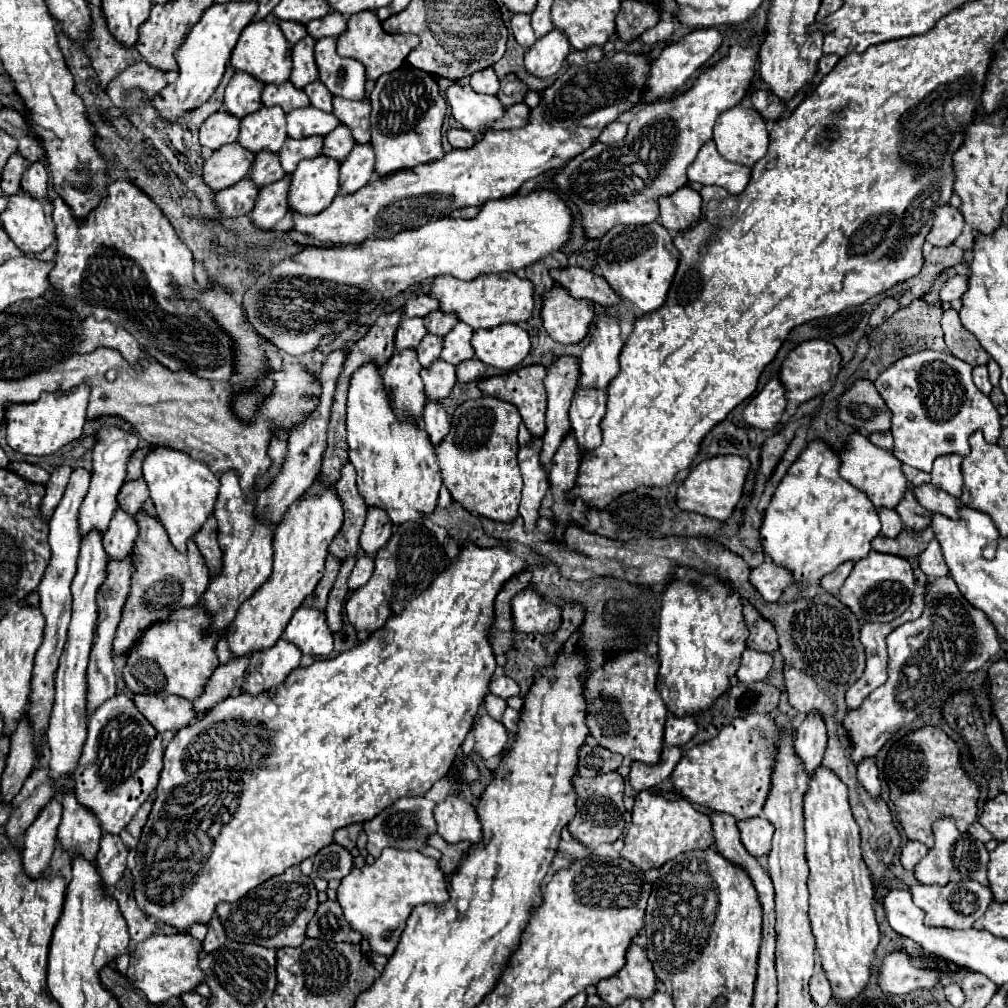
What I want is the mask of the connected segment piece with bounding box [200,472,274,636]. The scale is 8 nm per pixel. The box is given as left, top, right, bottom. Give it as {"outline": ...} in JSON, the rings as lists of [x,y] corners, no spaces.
{"outline":[[[224,472],[220,478],[220,492],[214,506],[214,516],[218,520],[218,546],[222,550],[222,568],[210,578],[206,592],[200,596],[204,608],[212,618],[212,632],[222,636],[232,624],[238,606],[256,592],[268,580],[272,572],[272,536],[274,532],[264,522],[256,520],[254,502],[246,502],[238,486],[238,476],[234,472]]]}

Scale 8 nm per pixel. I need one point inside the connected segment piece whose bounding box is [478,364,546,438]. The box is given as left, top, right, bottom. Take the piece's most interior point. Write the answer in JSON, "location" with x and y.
{"location":[524,387]}

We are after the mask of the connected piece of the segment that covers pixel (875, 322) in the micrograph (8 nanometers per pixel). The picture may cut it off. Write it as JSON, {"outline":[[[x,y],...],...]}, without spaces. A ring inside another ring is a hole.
{"outline":[[[882,300],[876,308],[874,308],[874,312],[872,312],[872,316],[870,316],[870,326],[872,328],[878,328],[888,316],[892,316],[894,312],[898,310],[898,304],[896,302],[892,302],[892,300]]]}

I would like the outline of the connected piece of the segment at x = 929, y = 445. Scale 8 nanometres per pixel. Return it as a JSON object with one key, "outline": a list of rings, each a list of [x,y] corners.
{"outline":[[[922,350],[912,356],[900,358],[892,368],[888,368],[884,374],[878,376],[874,382],[876,390],[880,396],[886,400],[890,412],[892,412],[892,436],[894,436],[894,456],[912,468],[918,468],[922,472],[932,470],[932,462],[938,456],[944,454],[960,454],[968,456],[970,446],[968,438],[976,432],[982,430],[986,442],[996,444],[1000,436],[1000,414],[990,402],[988,396],[984,396],[972,382],[972,366],[964,364],[962,360],[956,360],[952,354],[944,352],[934,352],[934,350]]]}

